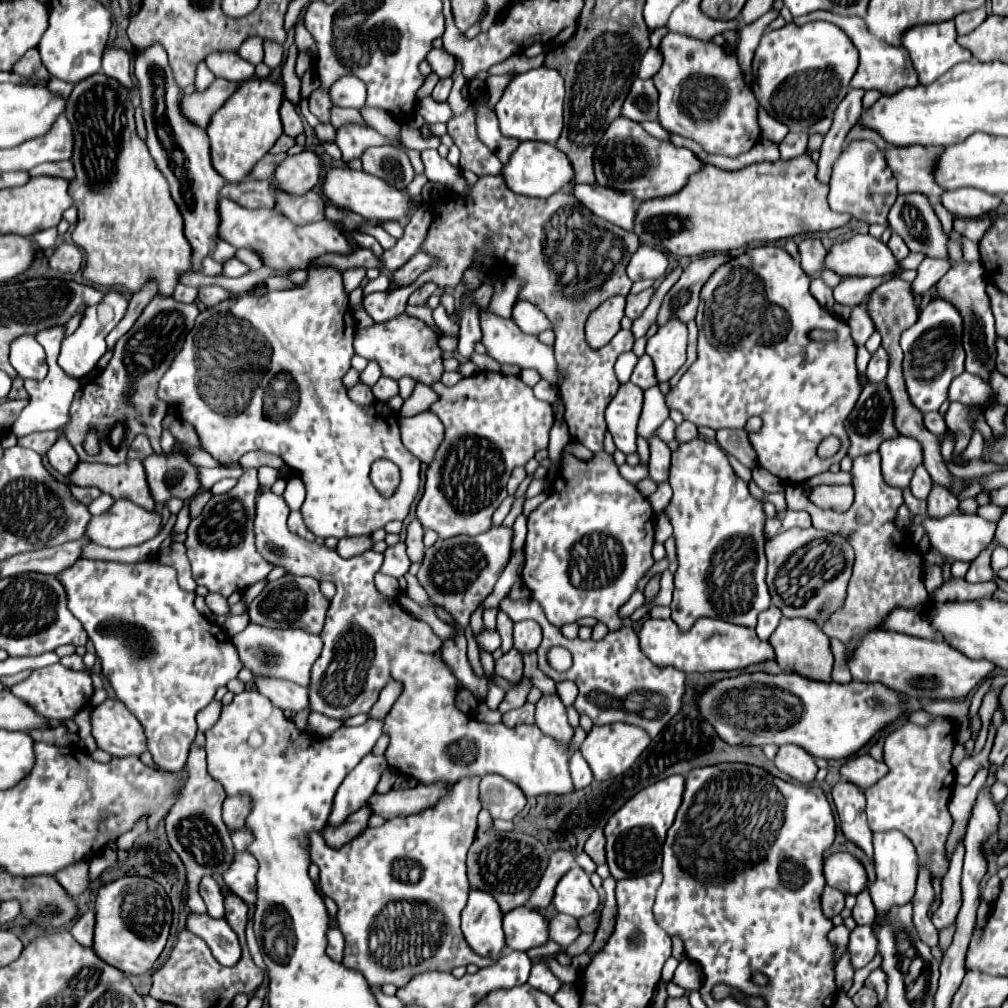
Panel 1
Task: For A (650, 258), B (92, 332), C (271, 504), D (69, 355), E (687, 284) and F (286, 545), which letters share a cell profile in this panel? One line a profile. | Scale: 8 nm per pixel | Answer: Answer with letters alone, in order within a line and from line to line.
A
B D
C F
E

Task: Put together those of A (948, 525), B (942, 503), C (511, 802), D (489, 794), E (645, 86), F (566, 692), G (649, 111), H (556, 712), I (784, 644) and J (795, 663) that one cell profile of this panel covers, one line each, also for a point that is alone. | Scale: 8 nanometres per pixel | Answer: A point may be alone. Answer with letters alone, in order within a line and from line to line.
A
B
C D
E G
F
H
I J

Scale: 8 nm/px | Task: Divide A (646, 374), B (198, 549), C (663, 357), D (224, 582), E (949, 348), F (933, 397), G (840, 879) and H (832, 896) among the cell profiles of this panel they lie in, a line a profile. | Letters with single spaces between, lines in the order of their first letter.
A
B D
C
E F
G
H

